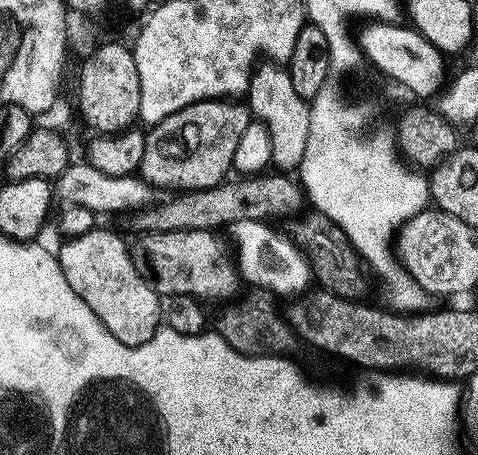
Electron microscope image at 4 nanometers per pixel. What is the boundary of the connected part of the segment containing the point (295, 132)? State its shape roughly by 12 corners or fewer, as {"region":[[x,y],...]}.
{"region":[[261,66],[246,99],[270,129],[273,164],[304,162],[311,106],[291,70]]}

